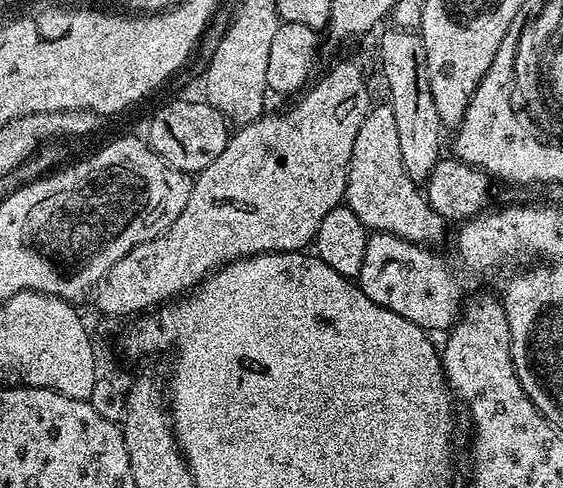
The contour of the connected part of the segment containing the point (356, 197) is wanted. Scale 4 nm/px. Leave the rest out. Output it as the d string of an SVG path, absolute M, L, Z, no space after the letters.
M383 103L377 108L376 105L369 107L358 130L358 138L354 138L354 150L350 150L343 203L350 210L354 210L354 214L358 214L358 222L362 222L365 228L372 232L389 232L409 240L411 244L435 245L435 240L440 240L444 236L446 221L431 208L428 197L406 174L406 166L402 166L402 149L398 147L398 126L394 122L394 110L391 103Z

